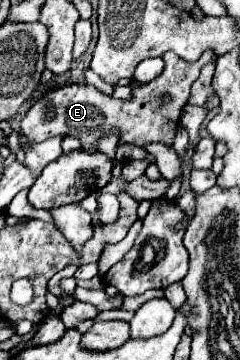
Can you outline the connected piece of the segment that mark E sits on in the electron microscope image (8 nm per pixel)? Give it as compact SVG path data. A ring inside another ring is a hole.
M208 50L194 64L186 64L186 60L180 60L176 52L166 52L162 56L166 64L164 72L148 84L132 82L132 98L126 102L110 98L88 84L66 84L52 88L30 106L20 124L20 132L32 142L44 142L52 136L78 136L82 140L82 150L92 152L96 152L94 142L112 128L120 130L120 142L130 142L136 146L144 146L146 142L172 144L182 108L190 96L190 86L198 78L200 68L208 64L212 56L214 52ZM160 96L170 96L170 100L162 102Z

